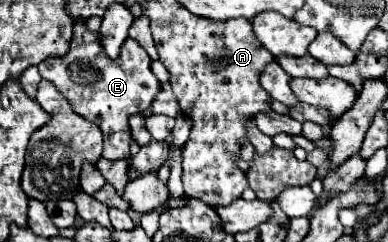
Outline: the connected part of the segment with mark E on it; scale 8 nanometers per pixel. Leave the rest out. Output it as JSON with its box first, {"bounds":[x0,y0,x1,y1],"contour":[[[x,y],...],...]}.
{"bounds":[38,19,160,159],"contour":[[[78,19],[74,25],[74,39],[70,51],[64,57],[46,57],[38,65],[40,75],[56,85],[56,89],[72,103],[74,111],[94,121],[104,133],[104,153],[106,159],[130,157],[130,125],[128,117],[142,113],[150,107],[152,99],[160,91],[160,81],[150,69],[148,53],[134,41],[126,39],[122,43],[120,55],[110,59],[104,53],[100,35],[86,27],[86,21]]]}

